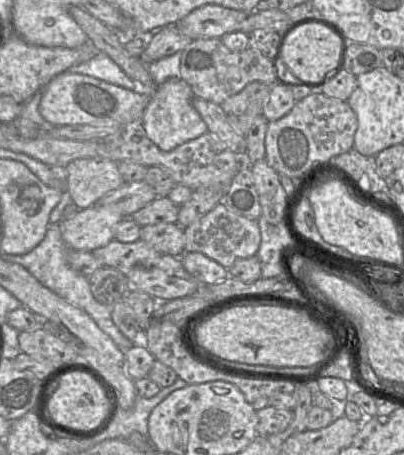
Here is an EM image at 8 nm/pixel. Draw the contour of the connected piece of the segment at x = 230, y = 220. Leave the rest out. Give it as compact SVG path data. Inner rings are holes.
M219 202L211 211L184 228L185 252L200 252L229 269L237 259L257 255L261 235L257 219L248 219Z

